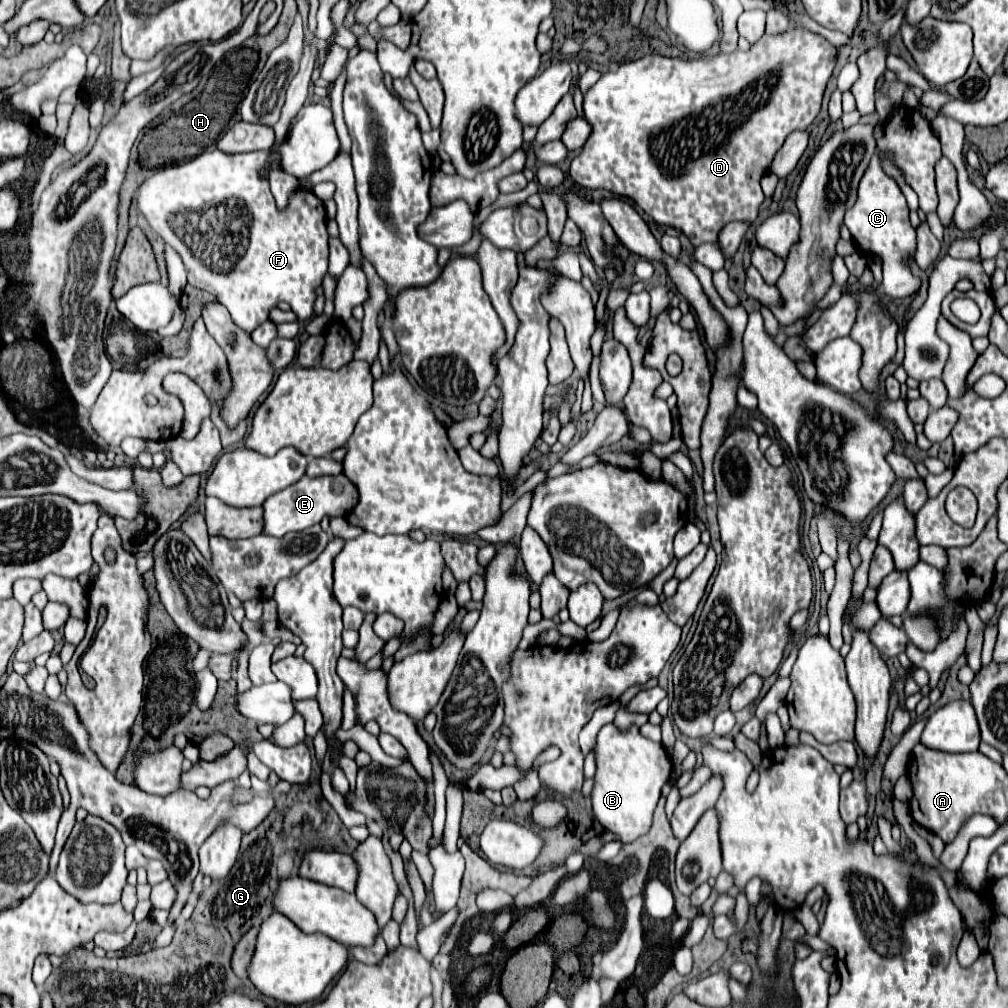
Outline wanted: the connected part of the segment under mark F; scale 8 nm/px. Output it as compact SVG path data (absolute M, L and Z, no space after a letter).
M218 149L214 151L204 151L202 155L194 157L194 159L188 159L180 165L170 165L170 167L164 167L164 169L158 169L152 177L148 177L140 189L138 189L138 211L146 217L148 225L168 243L172 245L184 265L186 265L186 271L188 271L188 283L198 287L198 289L204 289L208 293L212 293L232 315L232 321L244 329L246 333L252 333L260 323L264 323L268 319L268 311L272 307L276 307L280 301L286 301L290 305L291 310L296 313L298 321L306 321L312 317L312 303L316 299L316 293L314 289L320 287L326 271L328 271L328 233L326 233L326 211L324 211L324 205L322 201L310 193L310 191L304 191L304 189L298 189L292 193L290 197L290 203L286 207L286 211L278 211L276 209L276 203L274 203L274 197L270 193L270 187L266 185L266 181L260 177L260 169L264 167L266 163L266 151L254 151L254 153L238 153L238 155L226 155Z

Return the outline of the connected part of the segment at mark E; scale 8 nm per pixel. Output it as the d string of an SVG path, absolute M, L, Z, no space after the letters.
M336 475L336 477L302 477L298 483L286 487L286 491L278 491L266 499L262 505L264 509L264 531L266 535L274 537L284 537L286 533L292 531L302 531L306 527L312 527L322 521L324 515L330 517L342 517L348 515L354 509L354 503L358 503L358 489L346 475Z

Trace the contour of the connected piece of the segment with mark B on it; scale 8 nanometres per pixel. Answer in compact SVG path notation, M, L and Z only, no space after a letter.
M608 723L598 731L592 751L596 755L596 775L590 793L594 819L604 829L620 835L624 843L630 843L648 833L652 825L652 815L660 799L660 789L670 779L672 771L668 753L664 751L662 743L654 743L642 737L638 727L620 731L614 723Z

